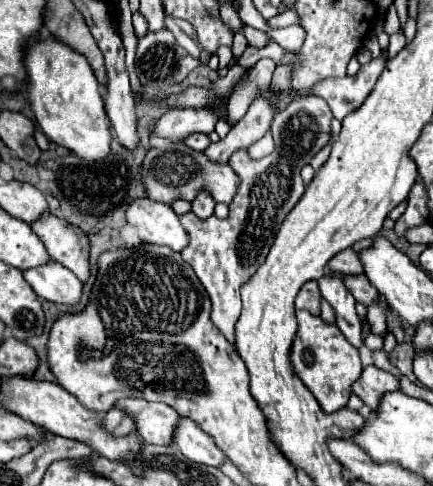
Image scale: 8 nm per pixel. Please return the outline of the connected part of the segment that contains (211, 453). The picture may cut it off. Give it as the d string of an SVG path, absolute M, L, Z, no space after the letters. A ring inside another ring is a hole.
M180 418L174 438L176 438L174 444L180 448L180 452L188 460L194 460L196 464L218 468L226 462L226 456L214 444L214 440L208 434L204 434L192 420Z

